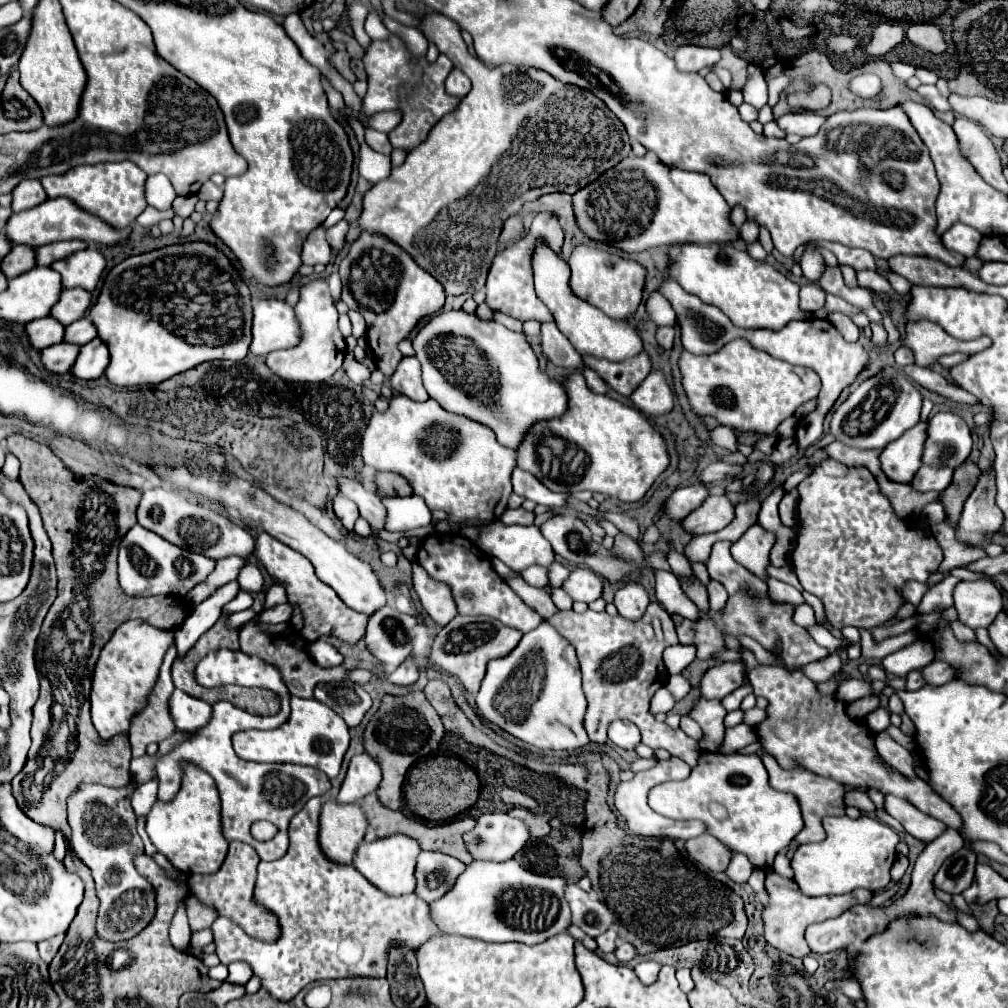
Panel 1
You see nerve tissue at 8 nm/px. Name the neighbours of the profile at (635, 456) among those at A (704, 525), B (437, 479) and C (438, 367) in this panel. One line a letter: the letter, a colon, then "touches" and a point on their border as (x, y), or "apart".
A: apart
B: touches (516, 458)
C: touches (546, 418)

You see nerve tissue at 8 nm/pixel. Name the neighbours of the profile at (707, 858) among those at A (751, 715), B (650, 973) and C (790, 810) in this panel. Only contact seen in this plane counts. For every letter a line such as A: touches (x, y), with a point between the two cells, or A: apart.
A: apart
B: apart
C: touches (721, 841)

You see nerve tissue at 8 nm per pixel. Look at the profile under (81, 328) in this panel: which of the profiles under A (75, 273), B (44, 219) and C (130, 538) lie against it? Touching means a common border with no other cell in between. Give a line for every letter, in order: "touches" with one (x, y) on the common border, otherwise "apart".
A: apart
B: apart
C: apart

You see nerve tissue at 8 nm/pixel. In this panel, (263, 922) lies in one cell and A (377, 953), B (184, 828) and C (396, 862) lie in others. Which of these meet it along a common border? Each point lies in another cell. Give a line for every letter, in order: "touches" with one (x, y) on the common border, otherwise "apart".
A: touches (263, 910)
B: touches (220, 866)
C: apart

